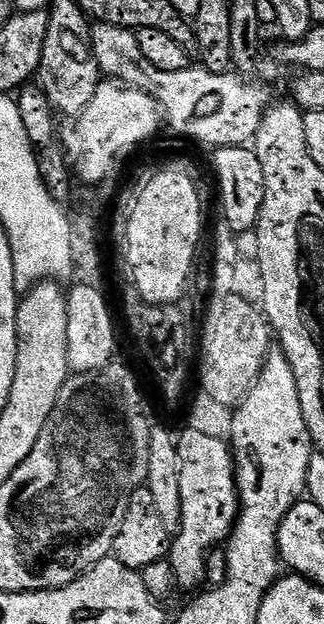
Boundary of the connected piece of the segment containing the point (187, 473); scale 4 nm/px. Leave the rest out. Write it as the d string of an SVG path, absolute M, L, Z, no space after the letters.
M190 427L184 429L177 439L183 517L180 532L174 536L170 546L169 560L175 569L178 588L189 591L198 590L203 585L201 583L207 575L207 563L213 547L224 544L232 534L240 514L240 499L230 444L224 438Z

